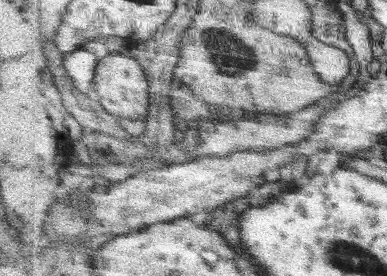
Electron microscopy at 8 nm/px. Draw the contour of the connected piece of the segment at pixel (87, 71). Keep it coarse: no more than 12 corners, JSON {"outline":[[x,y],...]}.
{"outline":[[87,49],[65,57],[77,88],[92,91],[101,57]]}

